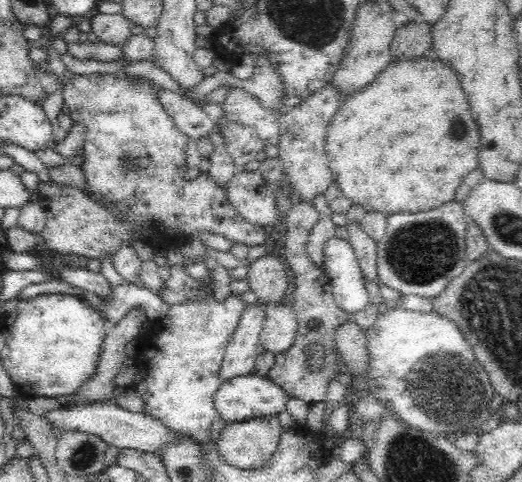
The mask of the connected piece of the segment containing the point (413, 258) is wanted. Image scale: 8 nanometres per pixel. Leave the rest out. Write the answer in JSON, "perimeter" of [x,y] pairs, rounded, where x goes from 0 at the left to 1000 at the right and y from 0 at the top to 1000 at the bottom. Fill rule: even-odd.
{"perimeter":[[[879,413],[816,440],[743,444],[736,492],[722,502],[722,566],[730,595],[816,620],[843,612],[897,548],[895,456]]]}

